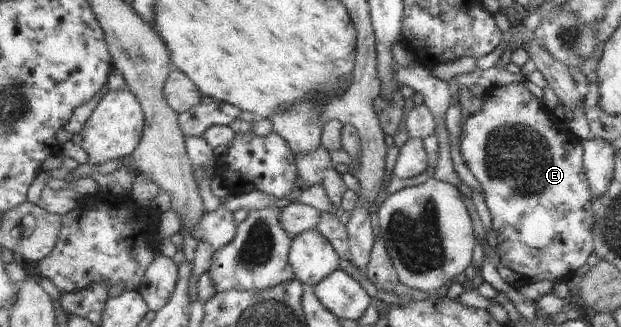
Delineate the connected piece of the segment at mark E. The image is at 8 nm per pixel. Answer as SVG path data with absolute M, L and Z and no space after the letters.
M511 83L489 90L485 98L483 98L481 110L467 117L467 119L461 123L460 154L463 158L463 162L465 162L482 188L486 206L490 211L492 224L498 233L499 257L504 266L516 271L517 274L523 276L524 279L529 278L532 284L537 284L539 280L549 280L549 282L553 283L556 281L565 282L573 275L574 270L577 270L579 266L585 264L587 256L589 256L592 251L590 229L592 228L593 220L591 220L591 204L589 204L589 202L591 202L591 194L589 194L589 186L587 186L587 180L585 180L581 140L565 126L565 120L558 119L553 113L549 114L549 111L545 112L545 110L539 106L537 98L535 98L527 88L523 88L523 84Z

